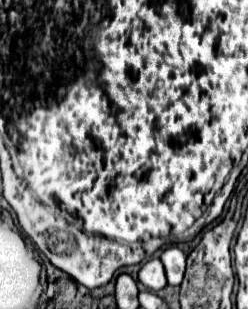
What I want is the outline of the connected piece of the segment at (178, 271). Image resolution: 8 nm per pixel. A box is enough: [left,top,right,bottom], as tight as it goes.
[160,247,186,285]

